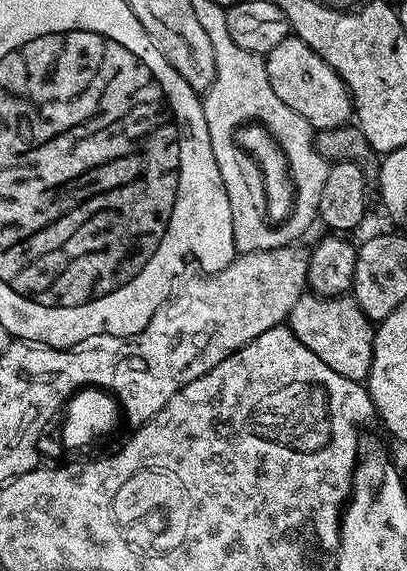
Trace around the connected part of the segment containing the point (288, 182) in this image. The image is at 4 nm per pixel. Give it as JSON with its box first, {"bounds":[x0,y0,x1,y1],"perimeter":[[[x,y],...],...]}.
{"bounds":[228,115,299,222],"perimeter":[[[262,115],[241,118],[232,125],[228,135],[231,148],[241,157],[241,162],[249,173],[251,190],[264,213],[275,212],[274,219],[279,222],[293,218],[293,214],[298,211],[299,186],[290,159],[283,155],[282,141],[279,140],[278,133],[263,120]]]}

